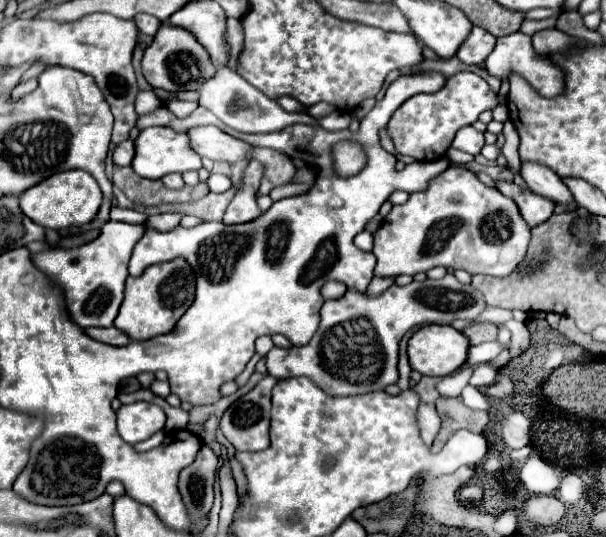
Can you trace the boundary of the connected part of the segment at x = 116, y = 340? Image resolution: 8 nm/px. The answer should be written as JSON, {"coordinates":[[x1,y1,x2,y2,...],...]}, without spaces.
{"coordinates":[[111,326,111,328,85,328,85,332,93,340,109,344,109,346,125,346,125,344,129,344,129,338,123,332,119,332,115,326]]}

